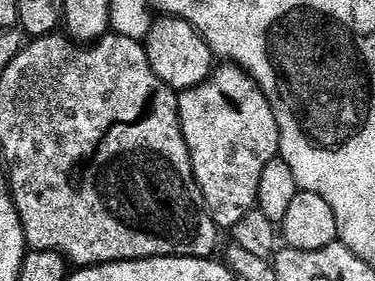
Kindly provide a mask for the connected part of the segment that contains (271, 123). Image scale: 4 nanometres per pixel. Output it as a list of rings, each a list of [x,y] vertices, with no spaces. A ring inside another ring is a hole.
[[[235,64],[217,65],[207,80],[192,90],[179,91],[178,97],[180,127],[186,140],[186,148],[190,152],[198,188],[202,188],[202,196],[212,211],[212,219],[216,221],[217,227],[231,228],[238,224],[245,211],[256,209],[258,180],[262,180],[262,168],[266,168],[266,164],[270,164],[270,160],[280,152],[278,120],[274,120],[274,112],[255,80]]]

